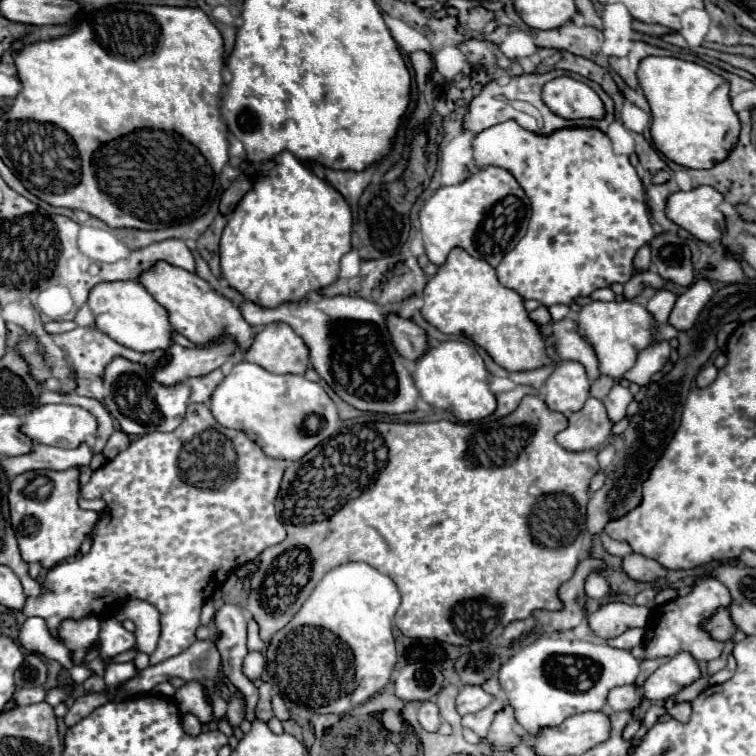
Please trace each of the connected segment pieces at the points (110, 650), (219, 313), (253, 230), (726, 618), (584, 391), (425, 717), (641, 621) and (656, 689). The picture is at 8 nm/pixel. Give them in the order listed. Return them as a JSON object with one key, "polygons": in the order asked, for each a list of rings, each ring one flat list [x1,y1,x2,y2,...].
{"polygons":[[[114,617,100,619,100,625,99,642,102,657,114,657,118,653,124,653,124,651,136,647,134,633,126,631,120,625,120,621]],[[160,261,154,265,154,269,146,271,138,281,162,307,166,307,172,327,200,347,206,347,220,339,228,339,236,343,238,353,246,353,248,345,252,345,252,337,256,337,258,333,258,329,252,329,252,325,244,321,244,315,240,313,238,305,210,289,210,285,196,273,188,273,180,267,172,267]],[[282,151,272,163,262,163,260,171,266,173,256,177,254,187,240,199,224,227,220,267,228,285,240,291,246,301,272,309,284,303,298,303,310,291,320,291,338,279,338,263,352,249,352,213,344,197,308,171,290,151]],[[720,609,704,627,706,627,706,629,710,631,710,635,712,635,714,639,718,639,718,641,728,641,728,639,734,635,734,631,736,631,736,627,734,627,728,611,724,611,724,609]],[[562,361,546,381,546,405,552,411,568,413,582,409,590,397,590,381,584,373,584,365,576,361]],[[424,701,418,711,418,721,426,731,438,731,440,729,440,711,434,701]],[[610,601,588,613,588,625,596,637,608,641,622,635,626,629,646,627,648,613,648,607]],[[688,653,672,657,668,663,660,665,642,685,644,699,666,701,676,695,684,685,692,683,702,675,698,663]]]}

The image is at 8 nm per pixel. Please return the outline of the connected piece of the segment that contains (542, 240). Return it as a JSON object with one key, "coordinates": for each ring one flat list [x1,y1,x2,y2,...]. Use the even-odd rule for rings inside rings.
{"coordinates":[[502,121,478,133,472,143,476,167,504,167,526,191,534,215,530,217,524,239,502,259,496,267,498,281,514,289,524,299,536,299,542,305,570,305,580,297,588,297,600,287,612,283,626,283,636,267,634,257,640,247,648,244,655,236,646,205,646,193,636,169,630,165,628,155,618,155,606,133,598,129,564,129,540,137,528,133,516,121],[639,221,639,229,634,224]]}

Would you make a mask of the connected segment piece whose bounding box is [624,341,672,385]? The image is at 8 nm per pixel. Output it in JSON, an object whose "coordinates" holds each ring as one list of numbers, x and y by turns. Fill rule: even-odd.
{"coordinates":[[668,341,656,342,640,351,636,365,624,375,624,379,636,385,648,385,648,377,652,377,656,371,660,371,668,363,670,351,672,349]]}

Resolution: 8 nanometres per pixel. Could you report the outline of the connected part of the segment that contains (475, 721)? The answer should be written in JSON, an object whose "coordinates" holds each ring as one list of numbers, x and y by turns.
{"coordinates":[[496,697,486,709,482,709,478,713,472,713,472,715,464,715,462,717,462,725,468,727,468,729,472,729,474,733,478,733,480,737,484,737,486,731,488,731,488,727,490,727,490,723,492,723,492,719,494,719,494,715,496,715,496,711,502,709,504,705,506,705,506,701,502,701,500,697]]}

